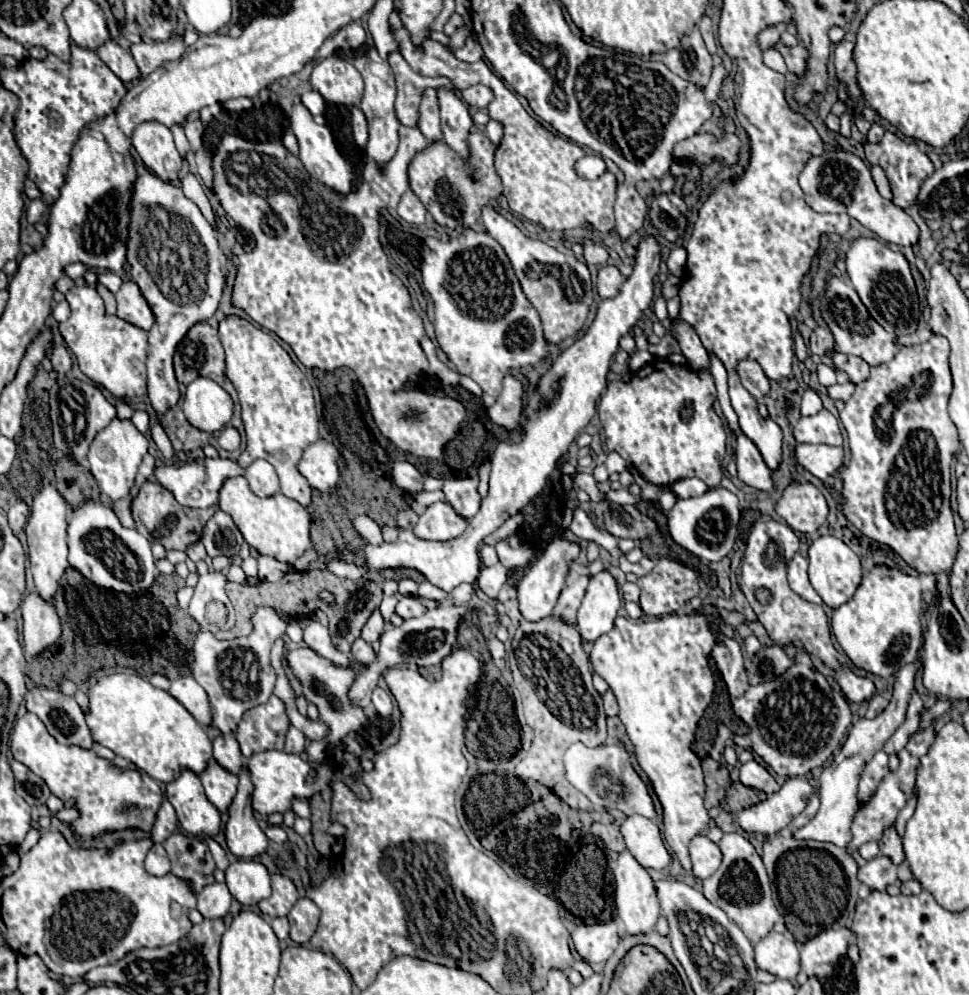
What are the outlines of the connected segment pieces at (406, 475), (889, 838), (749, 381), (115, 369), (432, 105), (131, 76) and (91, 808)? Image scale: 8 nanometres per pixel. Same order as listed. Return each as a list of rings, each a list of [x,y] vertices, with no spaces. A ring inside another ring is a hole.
[[[391,460],[389,464],[389,474],[393,484],[397,484],[399,488],[407,490],[407,492],[419,492],[423,486],[423,476],[419,474],[419,470],[409,464],[409,462],[397,462]]]
[[[887,828],[881,842],[879,842],[879,848],[881,848],[881,854],[891,858],[893,864],[901,864],[905,860],[905,852],[903,852],[903,846],[901,846],[901,838],[897,836],[895,828]]]
[[[749,358],[747,360],[739,360],[739,364],[735,366],[735,370],[737,370],[737,376],[739,376],[741,384],[757,400],[761,400],[761,398],[765,398],[769,394],[769,380],[767,380],[763,368],[759,366],[759,362],[749,360]]]
[[[77,284],[65,294],[71,316],[59,324],[59,332],[65,338],[67,350],[77,360],[81,372],[91,378],[95,384],[107,388],[117,398],[135,398],[145,396],[147,392],[147,332],[139,330],[117,316],[103,314],[103,298],[93,286]]]
[[[427,88],[421,94],[421,104],[419,104],[419,130],[425,134],[429,142],[441,140],[441,126],[439,126],[439,104],[437,104],[437,94],[433,88]]]
[[[107,40],[103,46],[95,50],[95,54],[123,80],[123,82],[133,82],[139,78],[139,68],[135,66],[135,60],[127,50],[123,50],[115,40]]]
[[[35,714],[21,716],[11,732],[11,752],[15,760],[23,762],[31,772],[39,774],[49,790],[59,798],[77,798],[81,816],[73,822],[73,830],[81,838],[91,838],[105,830],[141,828],[151,830],[155,814],[163,800],[159,784],[141,774],[139,770],[121,770],[109,764],[109,760],[97,758],[93,750],[79,750],[77,746],[59,746],[49,734],[43,722]]]

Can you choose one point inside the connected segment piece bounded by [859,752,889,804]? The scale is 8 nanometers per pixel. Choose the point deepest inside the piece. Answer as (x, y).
(875, 770)

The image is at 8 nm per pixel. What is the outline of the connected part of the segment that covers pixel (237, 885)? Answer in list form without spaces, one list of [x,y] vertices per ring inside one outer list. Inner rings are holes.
[[[235,860],[225,870],[225,884],[241,906],[257,906],[271,896],[269,872],[255,860]]]

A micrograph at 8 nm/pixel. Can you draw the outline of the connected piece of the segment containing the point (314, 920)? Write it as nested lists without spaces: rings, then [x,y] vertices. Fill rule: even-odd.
[[[299,898],[287,918],[291,924],[291,940],[307,944],[319,926],[319,908],[309,898]]]

